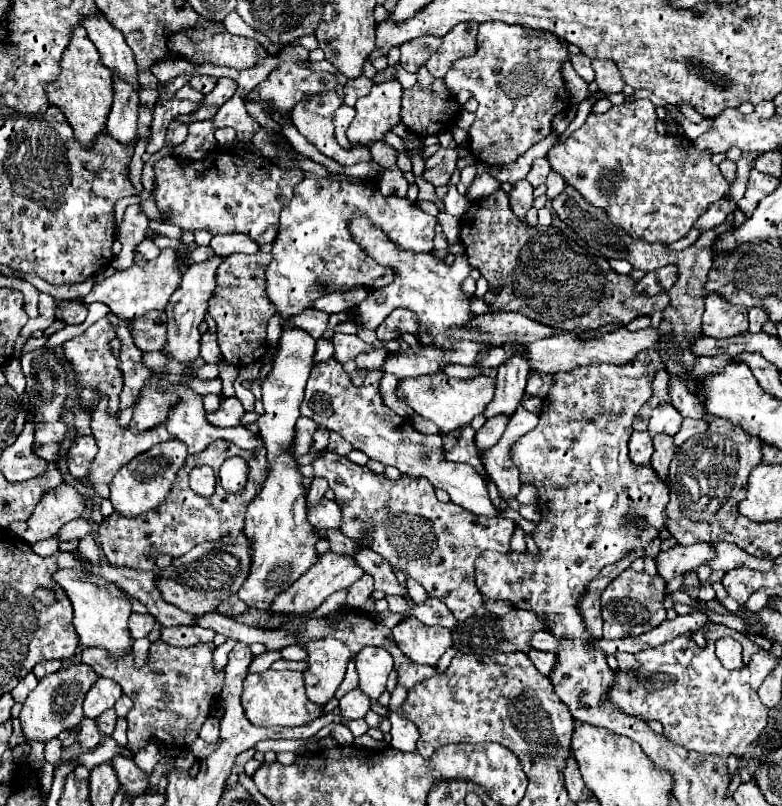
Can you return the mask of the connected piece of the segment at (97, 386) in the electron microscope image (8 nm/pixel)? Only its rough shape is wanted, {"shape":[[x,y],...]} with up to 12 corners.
{"shape":[[100,318],[64,344],[84,388],[80,404],[96,390],[118,410],[122,372],[108,342],[114,328]]}

